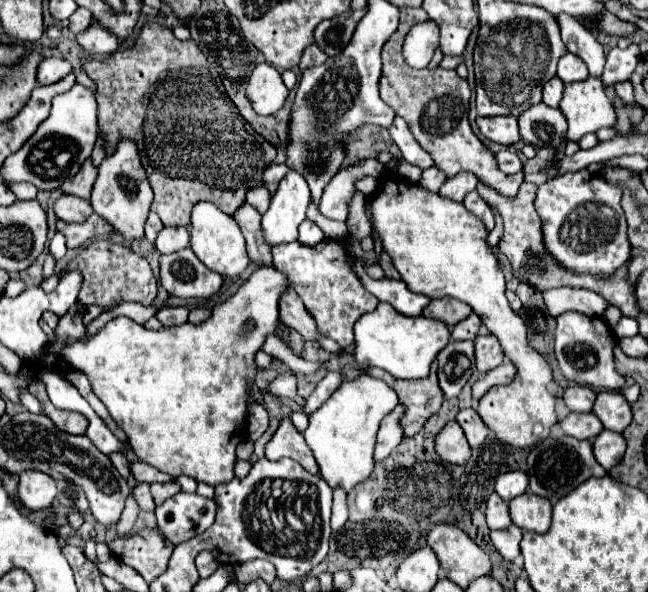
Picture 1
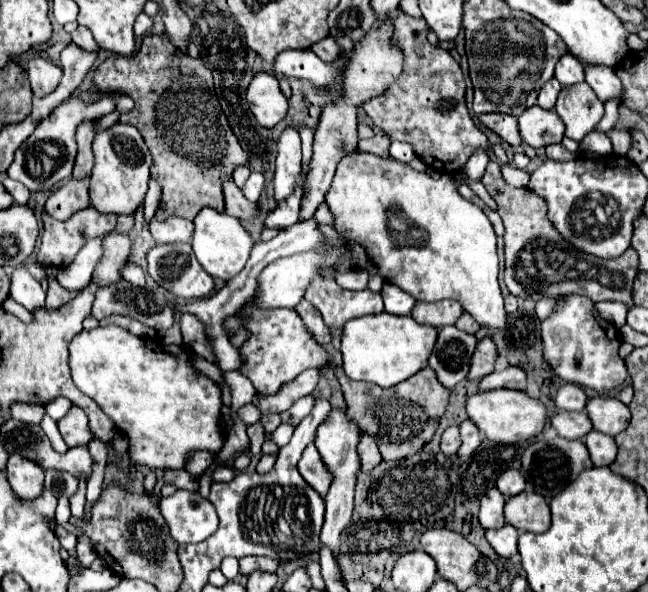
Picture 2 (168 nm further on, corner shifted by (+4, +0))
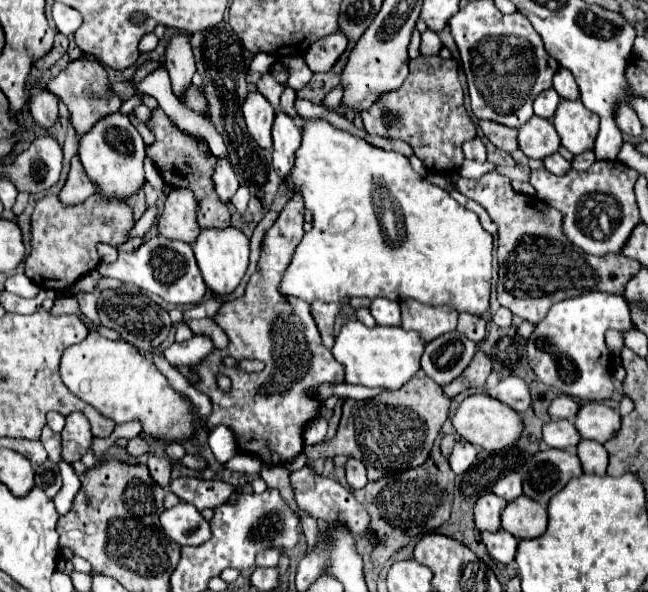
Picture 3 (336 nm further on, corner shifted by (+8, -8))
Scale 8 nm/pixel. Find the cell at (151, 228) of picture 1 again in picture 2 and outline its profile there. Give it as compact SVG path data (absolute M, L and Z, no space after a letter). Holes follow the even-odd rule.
M150 180L150 188L148 188L146 198L144 198L144 216L146 216L146 220L150 220L154 216L156 208L160 206L160 200L162 200L162 186L156 180Z

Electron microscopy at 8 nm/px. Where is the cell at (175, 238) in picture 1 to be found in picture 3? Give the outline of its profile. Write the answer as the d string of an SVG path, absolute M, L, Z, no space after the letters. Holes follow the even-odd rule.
M174 188L164 200L164 208L156 218L158 234L168 240L194 244L200 234L196 224L196 200L190 190Z

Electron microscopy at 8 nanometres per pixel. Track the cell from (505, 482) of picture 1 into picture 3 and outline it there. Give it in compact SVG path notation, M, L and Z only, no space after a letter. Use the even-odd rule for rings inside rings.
M512 472L508 476L504 476L502 480L498 480L492 488L492 492L504 500L516 500L522 494L522 480L518 472Z

